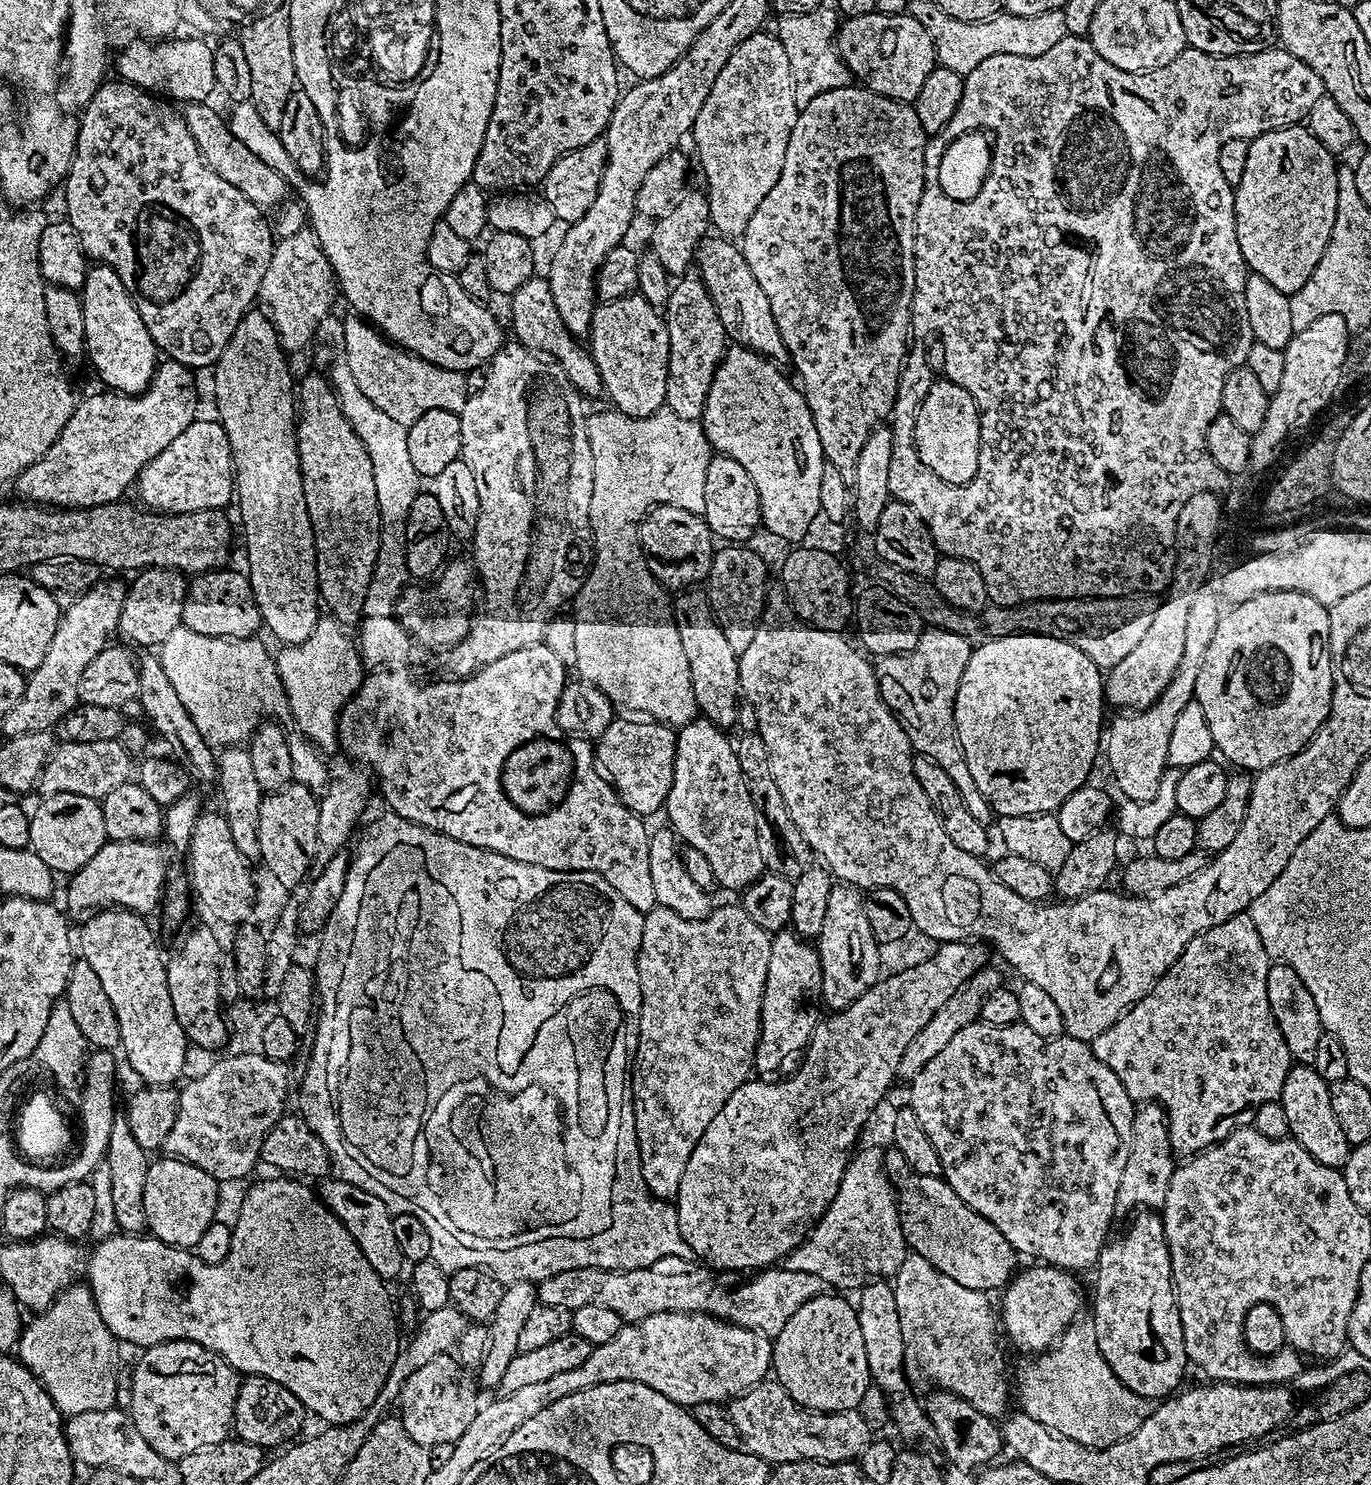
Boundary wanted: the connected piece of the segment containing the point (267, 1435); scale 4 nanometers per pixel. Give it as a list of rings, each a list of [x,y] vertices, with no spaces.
[[[244,1376],[241,1379],[232,1419],[235,1435],[239,1439],[257,1444],[265,1450],[287,1445],[297,1435],[295,1432],[303,1426],[304,1416],[306,1417],[306,1409],[303,1402],[294,1398],[286,1386],[261,1376]]]

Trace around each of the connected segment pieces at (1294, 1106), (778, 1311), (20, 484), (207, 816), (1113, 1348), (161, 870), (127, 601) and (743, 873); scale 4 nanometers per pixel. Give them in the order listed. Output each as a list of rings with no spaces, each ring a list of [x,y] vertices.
[[[1293,1063],[1292,1069],[1286,1074],[1279,1102],[1282,1110],[1286,1110],[1288,1136],[1297,1140],[1302,1150],[1310,1154],[1310,1158],[1322,1162],[1322,1166],[1343,1169],[1350,1146],[1346,1142],[1346,1134],[1342,1134],[1342,1126],[1338,1126],[1338,1118],[1334,1118],[1333,1108],[1330,1107],[1328,1083],[1309,1065]]]
[[[667,1256],[645,1268],[635,1268],[625,1272],[615,1272],[609,1268],[562,1270],[562,1274],[554,1274],[536,1284],[536,1299],[546,1306],[566,1306],[566,1310],[571,1312],[578,1306],[606,1306],[606,1310],[614,1310],[614,1314],[618,1314],[624,1322],[650,1318],[650,1314],[655,1312],[701,1312],[774,1338],[780,1333],[782,1326],[786,1326],[790,1314],[798,1310],[798,1306],[810,1302],[810,1298],[821,1295],[826,1288],[822,1278],[815,1277],[814,1274],[784,1270],[779,1266],[769,1266],[757,1271],[753,1275],[756,1276],[753,1280],[748,1280],[737,1288],[723,1288],[722,1285],[716,1284],[717,1273],[711,1267],[692,1267],[696,1266],[686,1266],[682,1258]]]
[[[165,359],[157,363],[156,372],[152,381],[144,392],[137,396],[125,396],[122,392],[99,390],[93,396],[88,396],[79,401],[70,414],[70,422],[58,434],[54,446],[38,458],[22,474],[18,474],[14,481],[14,489],[21,501],[51,506],[54,508],[93,508],[96,505],[117,503],[127,489],[133,487],[141,470],[190,426],[190,422],[198,419],[196,412],[196,376],[193,369],[177,360]]]
[[[201,811],[194,822],[190,842],[186,845],[188,852],[188,872],[186,879],[193,897],[200,899],[204,912],[213,916],[220,924],[239,926],[253,919],[252,903],[256,900],[256,888],[252,885],[252,872],[249,861],[240,855],[230,838],[230,826],[226,826],[223,811]]]
[[[1140,1210],[1129,1220],[1132,1221],[1125,1226],[1124,1233],[1121,1236],[1113,1235],[1104,1245],[1096,1263],[1096,1289],[1092,1296],[1090,1292],[1090,1318],[1098,1334],[1098,1350],[1102,1350],[1102,1358],[1106,1358],[1110,1370],[1118,1374],[1118,1382],[1122,1382],[1122,1386],[1130,1386],[1134,1394],[1159,1402],[1173,1395],[1185,1383],[1184,1367],[1189,1367],[1190,1361],[1182,1338],[1182,1318],[1176,1305],[1170,1250],[1164,1237],[1161,1213],[1156,1210]]]
[[[108,840],[86,866],[71,873],[67,911],[88,914],[93,910],[118,907],[141,914],[155,913],[169,875],[168,852],[160,842]]]
[[[145,568],[137,571],[135,576],[136,581],[127,585],[124,594],[122,614],[118,618],[118,632],[121,637],[124,635],[129,640],[129,645],[137,644],[137,649],[152,650],[163,644],[166,638],[170,638],[176,628],[181,627],[182,602],[186,598],[189,581],[185,573],[176,572],[173,568]]]
[[[697,718],[689,724],[684,724],[676,733],[676,757],[674,758],[674,782],[670,786],[670,794],[666,805],[666,813],[668,812],[667,823],[670,825],[673,832],[687,847],[699,850],[706,858],[706,862],[710,862],[710,870],[714,870],[714,878],[717,885],[724,888],[737,888],[743,890],[748,885],[759,880],[765,875],[766,869],[762,862],[762,854],[758,850],[758,830],[754,826],[754,802],[750,802],[750,793],[746,791],[746,782],[742,782],[742,769],[738,766],[738,758],[733,741],[728,741],[729,733],[725,729],[719,728],[716,724],[711,724],[709,720]]]

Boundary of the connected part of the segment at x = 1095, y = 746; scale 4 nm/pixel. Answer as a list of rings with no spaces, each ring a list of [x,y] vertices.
[[[1018,634],[1017,636],[1007,636],[1006,638],[998,638],[997,640],[986,640],[977,643],[970,654],[970,662],[966,662],[966,671],[962,674],[962,682],[958,686],[958,694],[956,695],[956,737],[960,740],[960,749],[964,751],[966,758],[966,766],[970,766],[970,774],[974,778],[978,790],[982,790],[982,794],[987,798],[988,805],[992,807],[993,813],[997,817],[1001,816],[1042,816],[1045,814],[1055,813],[1062,806],[1062,802],[1066,802],[1066,798],[1070,798],[1070,794],[1074,794],[1074,790],[1078,790],[1082,785],[1089,783],[1092,767],[1096,764],[1096,751],[1102,748],[1102,729],[1106,724],[1106,716],[1104,720],[1104,708],[1106,709],[1106,701],[1104,698],[1104,676],[1102,669],[1094,662],[1090,662],[1090,658],[1086,658],[1086,654],[1082,654],[1082,650],[1078,650],[1078,646],[1070,646],[1070,642],[1062,642],[1058,638],[1050,638],[1049,636],[1035,636],[1034,634]]]

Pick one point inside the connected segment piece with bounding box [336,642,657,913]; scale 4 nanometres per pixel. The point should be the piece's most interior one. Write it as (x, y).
(481, 759)

